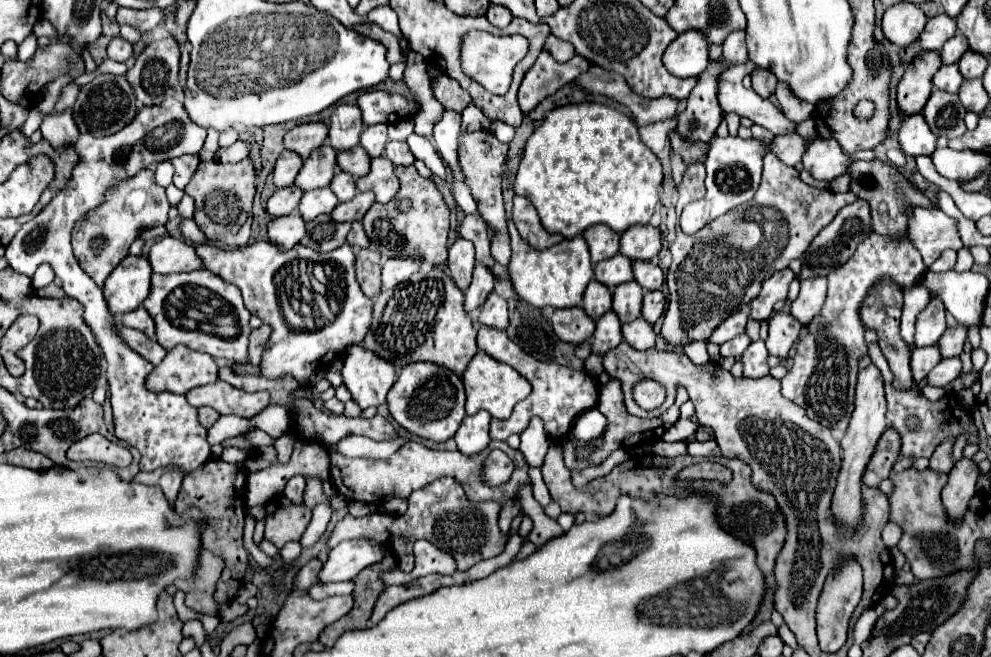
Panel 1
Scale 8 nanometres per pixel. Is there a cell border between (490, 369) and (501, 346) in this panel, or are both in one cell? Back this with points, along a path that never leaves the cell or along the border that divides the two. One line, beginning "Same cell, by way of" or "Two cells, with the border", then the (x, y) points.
Two cells, with the border (479, 350), (482, 350), (482, 352), (485, 352), (488, 356), (502, 364), (512, 366), (528, 382)

